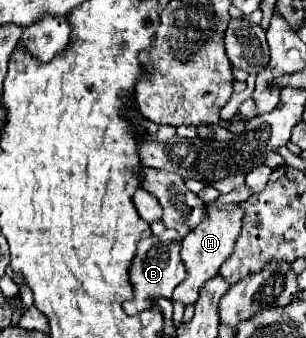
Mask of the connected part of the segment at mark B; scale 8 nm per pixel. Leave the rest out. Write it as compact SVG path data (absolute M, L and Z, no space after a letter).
M165 229L161 235L151 235L151 237L141 239L137 243L137 251L135 251L135 257L129 267L129 281L133 285L133 299L123 303L123 311L127 315L135 315L139 311L151 309L153 301L157 301L159 297L171 299L173 289L185 277L185 265L181 263L179 249L181 249L181 235L177 235L177 231L173 231L173 229Z

